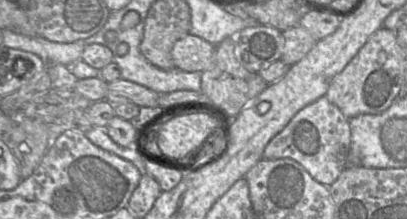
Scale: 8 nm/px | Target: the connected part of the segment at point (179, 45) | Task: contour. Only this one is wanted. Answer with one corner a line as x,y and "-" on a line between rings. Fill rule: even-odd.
188,34
178,40
171,51
175,68
186,72
203,72
214,63
215,46

